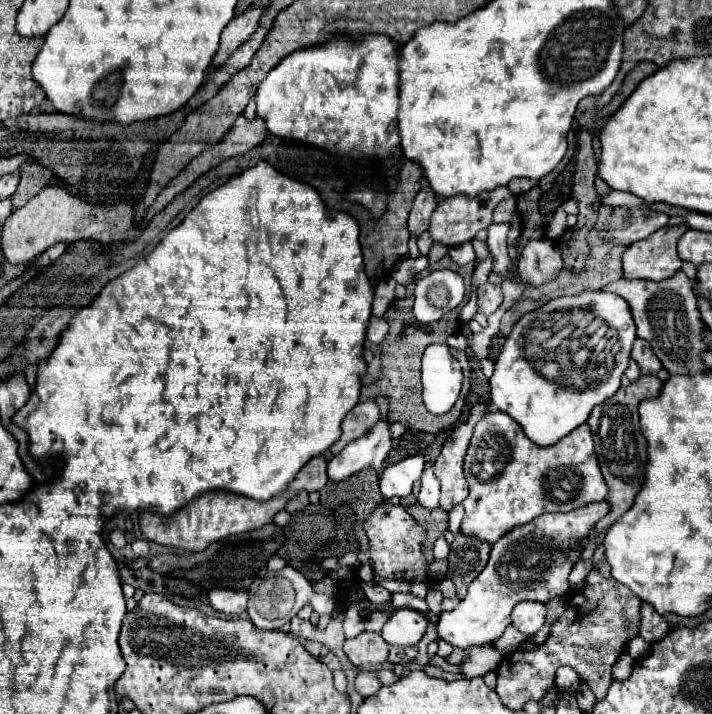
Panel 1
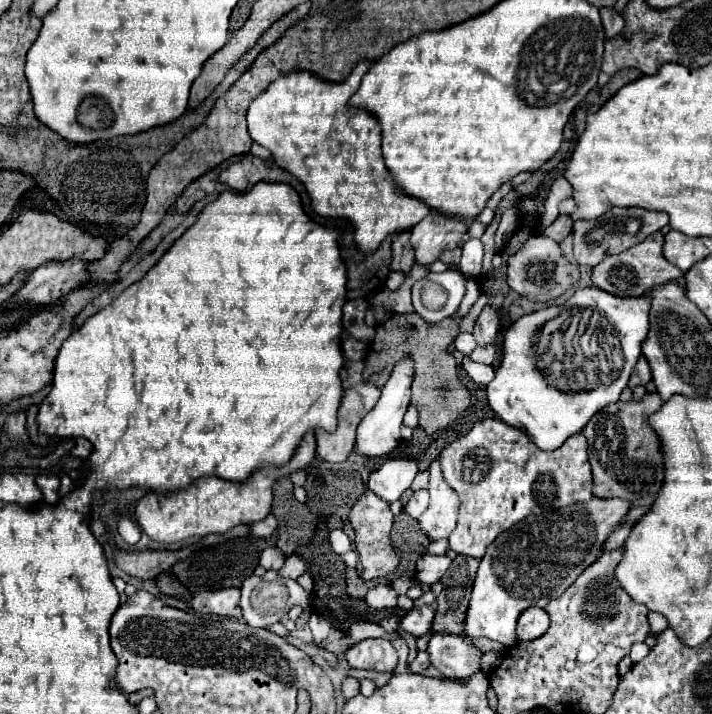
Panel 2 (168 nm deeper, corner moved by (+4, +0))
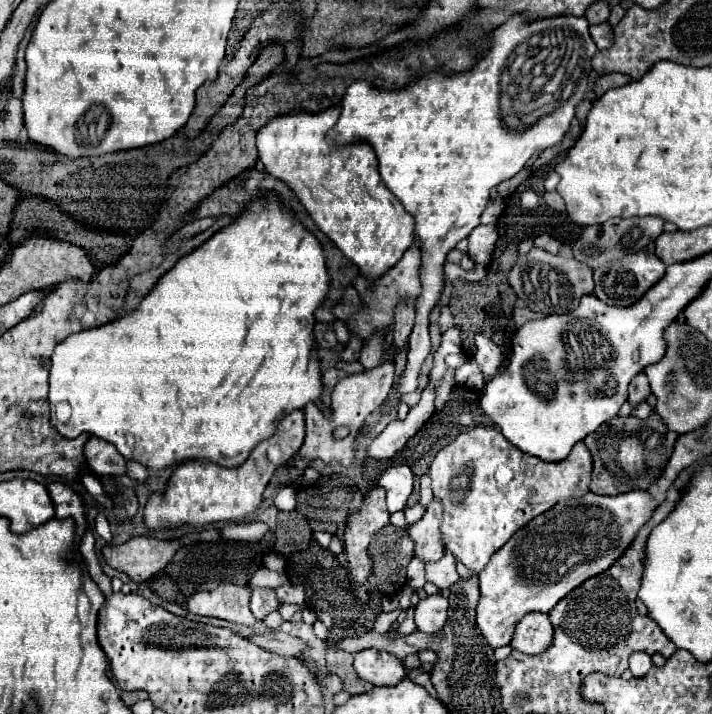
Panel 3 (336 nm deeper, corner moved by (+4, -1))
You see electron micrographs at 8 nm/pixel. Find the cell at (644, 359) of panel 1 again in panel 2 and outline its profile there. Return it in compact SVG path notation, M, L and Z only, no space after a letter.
M640 357L638 363L636 363L636 367L634 367L634 373L632 373L632 377L630 377L628 387L634 389L634 387L638 387L638 385L648 385L650 379L652 379L652 373L650 373L648 361L646 361L646 357Z

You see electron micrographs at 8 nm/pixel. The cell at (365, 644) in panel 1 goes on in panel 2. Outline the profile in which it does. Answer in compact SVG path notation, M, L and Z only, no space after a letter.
M366 639L346 651L348 665L354 669L374 669L392 673L398 665L398 653L386 639Z

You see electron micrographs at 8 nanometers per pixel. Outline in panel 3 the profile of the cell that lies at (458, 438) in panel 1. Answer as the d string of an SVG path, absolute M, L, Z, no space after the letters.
M434 496L422 520L408 526L408 534L416 542L416 556L426 562L434 562L444 556L444 542L440 532L442 510L442 500Z

